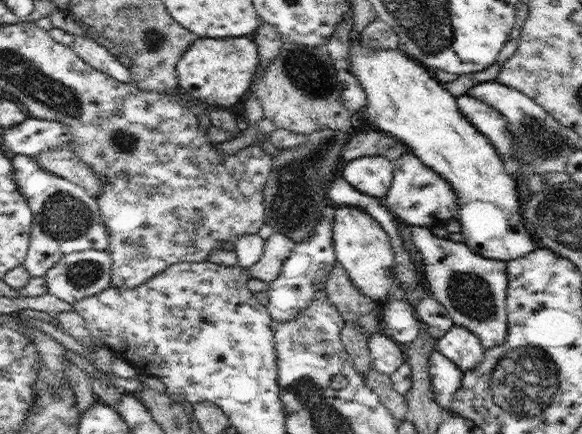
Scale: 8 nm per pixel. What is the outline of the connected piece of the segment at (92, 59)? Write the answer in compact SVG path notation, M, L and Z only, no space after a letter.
M75 35L73 40L73 51L77 57L81 57L85 63L99 69L117 81L131 82L131 70L125 64L119 62L103 45L91 38Z

